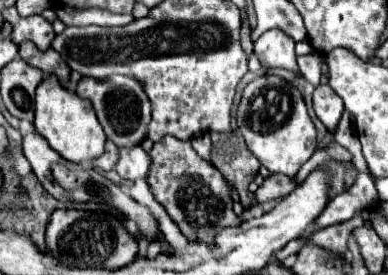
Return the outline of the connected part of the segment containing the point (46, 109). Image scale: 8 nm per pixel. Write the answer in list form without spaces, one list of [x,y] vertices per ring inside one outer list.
[[[46,76],[40,86],[36,88],[36,120],[34,126],[42,138],[48,140],[48,144],[66,160],[70,162],[84,162],[94,160],[102,156],[106,134],[94,114],[94,108],[88,100],[76,96],[74,92],[60,86],[58,78]]]

